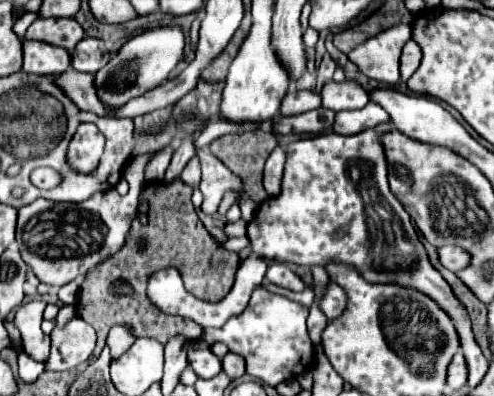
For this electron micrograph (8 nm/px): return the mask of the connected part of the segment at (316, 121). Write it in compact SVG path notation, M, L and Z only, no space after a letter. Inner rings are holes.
M319 107L319 109L307 111L301 115L293 115L293 117L275 115L273 129L277 133L323 133L331 129L333 121L335 121L335 111Z

